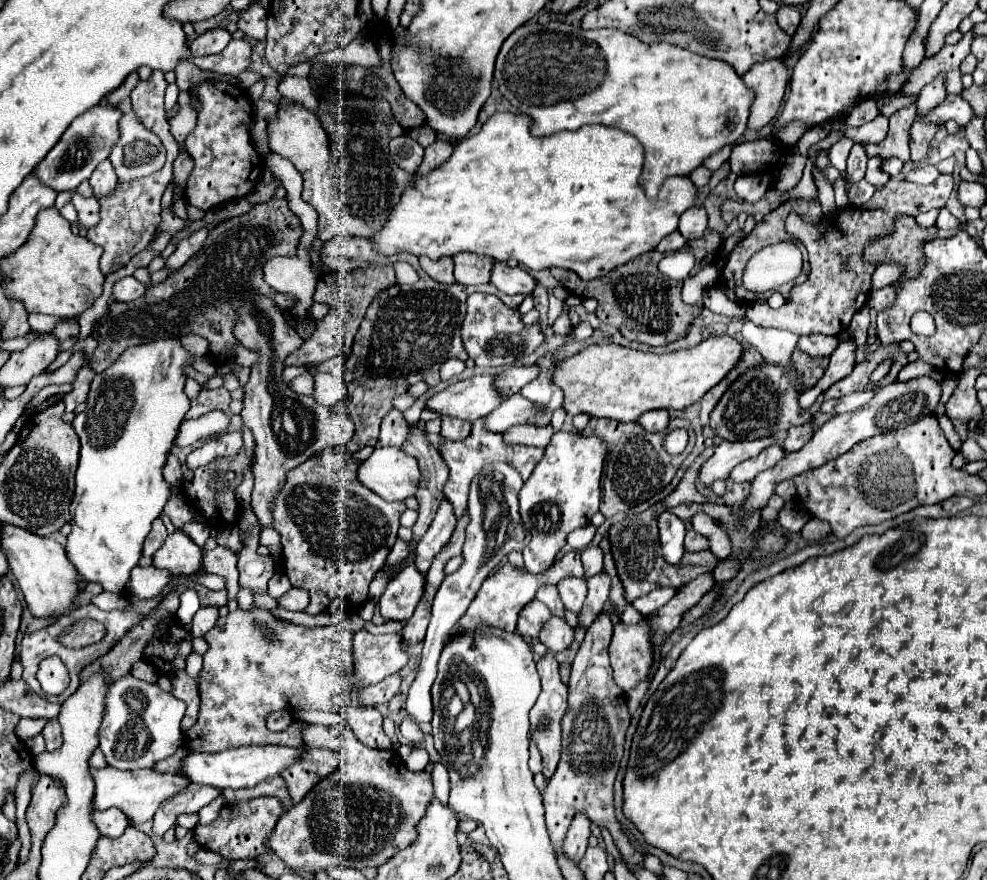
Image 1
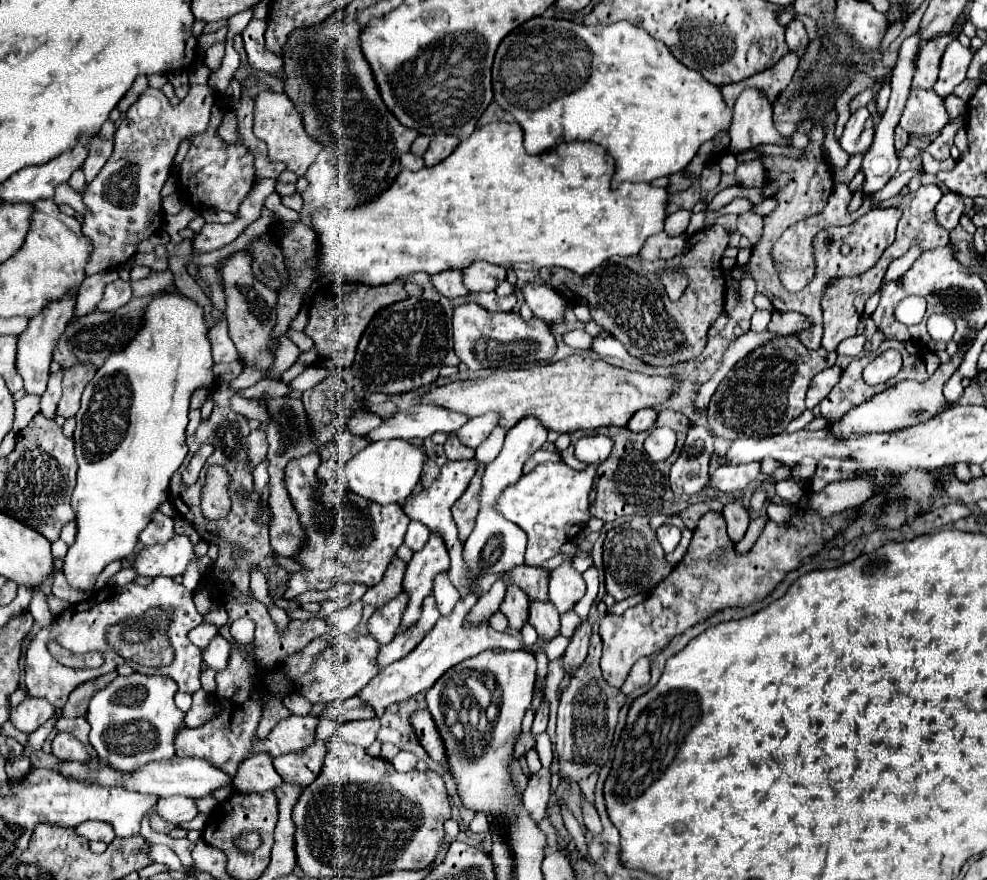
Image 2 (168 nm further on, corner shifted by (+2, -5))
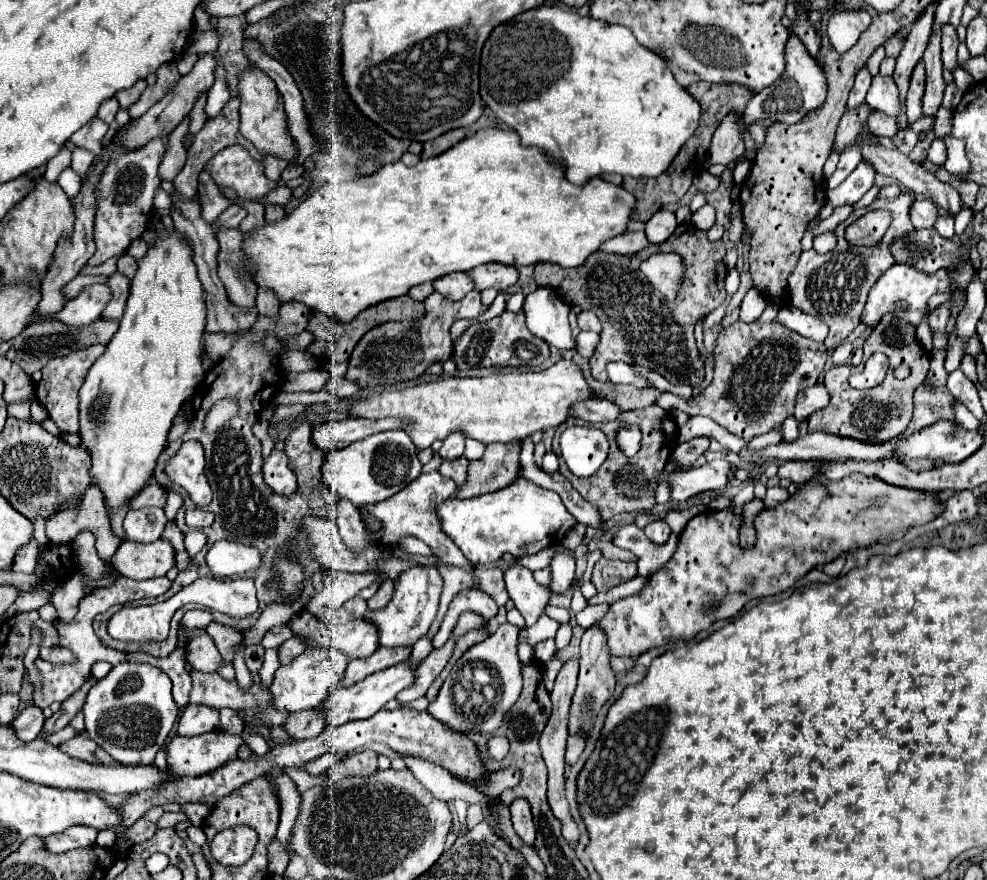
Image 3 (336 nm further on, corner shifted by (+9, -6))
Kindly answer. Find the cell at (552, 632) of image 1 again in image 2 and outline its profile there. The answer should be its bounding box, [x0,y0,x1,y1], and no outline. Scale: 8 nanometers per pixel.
[529,601,559,641]

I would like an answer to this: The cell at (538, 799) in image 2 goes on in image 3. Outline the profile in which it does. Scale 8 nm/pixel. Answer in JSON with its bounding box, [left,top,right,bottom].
[510,798,534,844]

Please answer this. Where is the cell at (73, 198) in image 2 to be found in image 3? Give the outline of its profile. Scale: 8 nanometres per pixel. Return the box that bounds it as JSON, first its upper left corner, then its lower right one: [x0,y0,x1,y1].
[44,146,70,182]

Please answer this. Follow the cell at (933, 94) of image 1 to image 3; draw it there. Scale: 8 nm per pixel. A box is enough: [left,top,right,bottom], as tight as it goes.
[942,26,958,72]

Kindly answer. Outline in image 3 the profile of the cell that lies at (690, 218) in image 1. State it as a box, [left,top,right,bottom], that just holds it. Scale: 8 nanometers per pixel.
[646,208,678,244]

